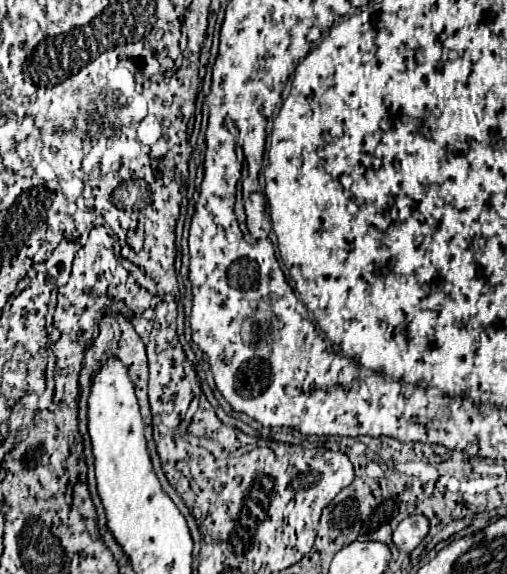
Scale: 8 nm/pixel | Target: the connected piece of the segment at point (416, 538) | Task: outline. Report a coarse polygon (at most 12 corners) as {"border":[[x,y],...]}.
{"border":[[423,514],[407,516],[393,532],[401,552],[415,550],[429,532]]}

